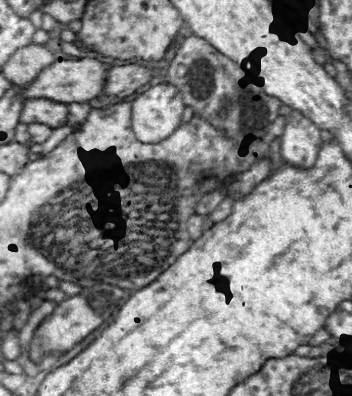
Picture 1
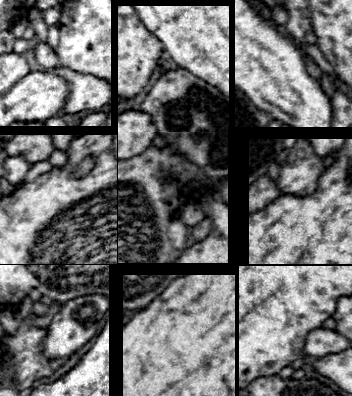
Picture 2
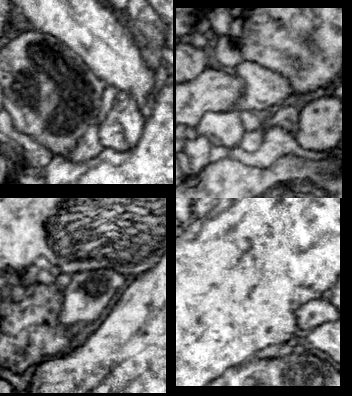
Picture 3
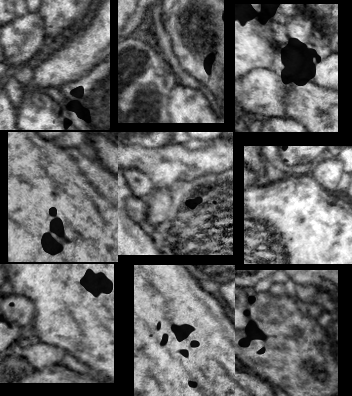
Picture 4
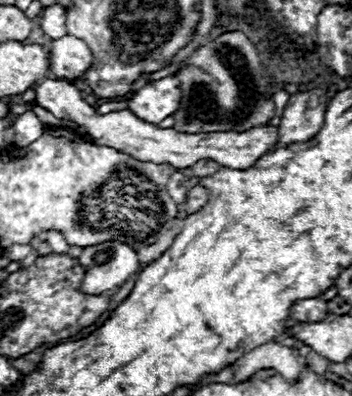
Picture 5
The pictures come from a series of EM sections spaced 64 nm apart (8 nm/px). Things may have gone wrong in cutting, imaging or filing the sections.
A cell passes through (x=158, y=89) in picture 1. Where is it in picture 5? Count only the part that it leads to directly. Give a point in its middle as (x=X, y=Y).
(x=159, y=99)

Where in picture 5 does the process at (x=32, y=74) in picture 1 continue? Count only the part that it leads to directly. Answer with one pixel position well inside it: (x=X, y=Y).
(x=8, y=24)

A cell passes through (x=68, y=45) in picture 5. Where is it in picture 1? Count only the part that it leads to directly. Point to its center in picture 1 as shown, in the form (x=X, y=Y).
(x=123, y=80)

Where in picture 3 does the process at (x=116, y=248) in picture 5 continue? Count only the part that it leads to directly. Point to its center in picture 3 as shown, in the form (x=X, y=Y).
(x=87, y=294)

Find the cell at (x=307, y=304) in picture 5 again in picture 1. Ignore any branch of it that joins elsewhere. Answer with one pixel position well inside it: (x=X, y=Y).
(x=342, y=325)

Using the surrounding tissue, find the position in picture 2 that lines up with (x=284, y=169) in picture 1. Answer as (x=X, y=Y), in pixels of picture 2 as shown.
(x=282, y=204)

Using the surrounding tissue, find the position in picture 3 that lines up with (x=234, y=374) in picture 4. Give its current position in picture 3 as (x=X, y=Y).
(x=108, y=367)

